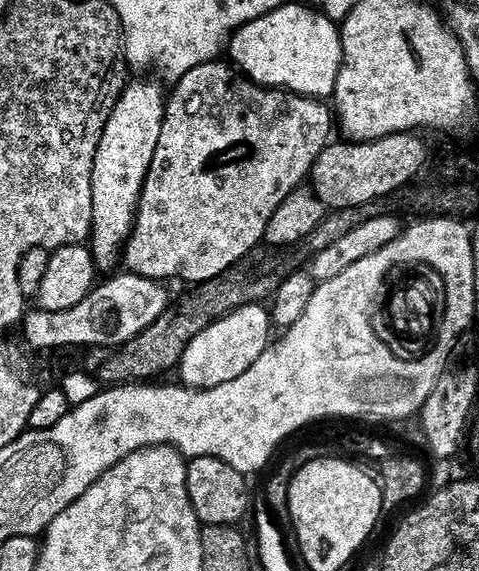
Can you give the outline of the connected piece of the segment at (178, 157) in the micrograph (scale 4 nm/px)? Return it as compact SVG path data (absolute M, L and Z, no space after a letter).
M219 62L204 63L201 67L190 69L182 78L175 80L176 87L167 96L164 105L164 120L160 126L160 136L156 142L156 152L152 155L152 163L148 166L148 174L144 176L140 187L140 200L135 200L135 220L131 226L131 234L128 235L123 244L124 263L129 267L131 274L137 280L144 279L181 279L184 283L208 283L211 279L227 276L238 263L242 262L256 246L264 243L264 234L268 228L270 217L290 197L290 193L301 186L300 183L309 178L312 166L316 164L316 159L325 149L326 140L320 135L315 135L308 128L306 120L300 116L300 111L296 107L287 107L284 103L279 103L277 96L272 93L265 94L265 99L255 107L248 99L243 99L238 92L232 88L232 83L228 80L228 75L219 67Z

